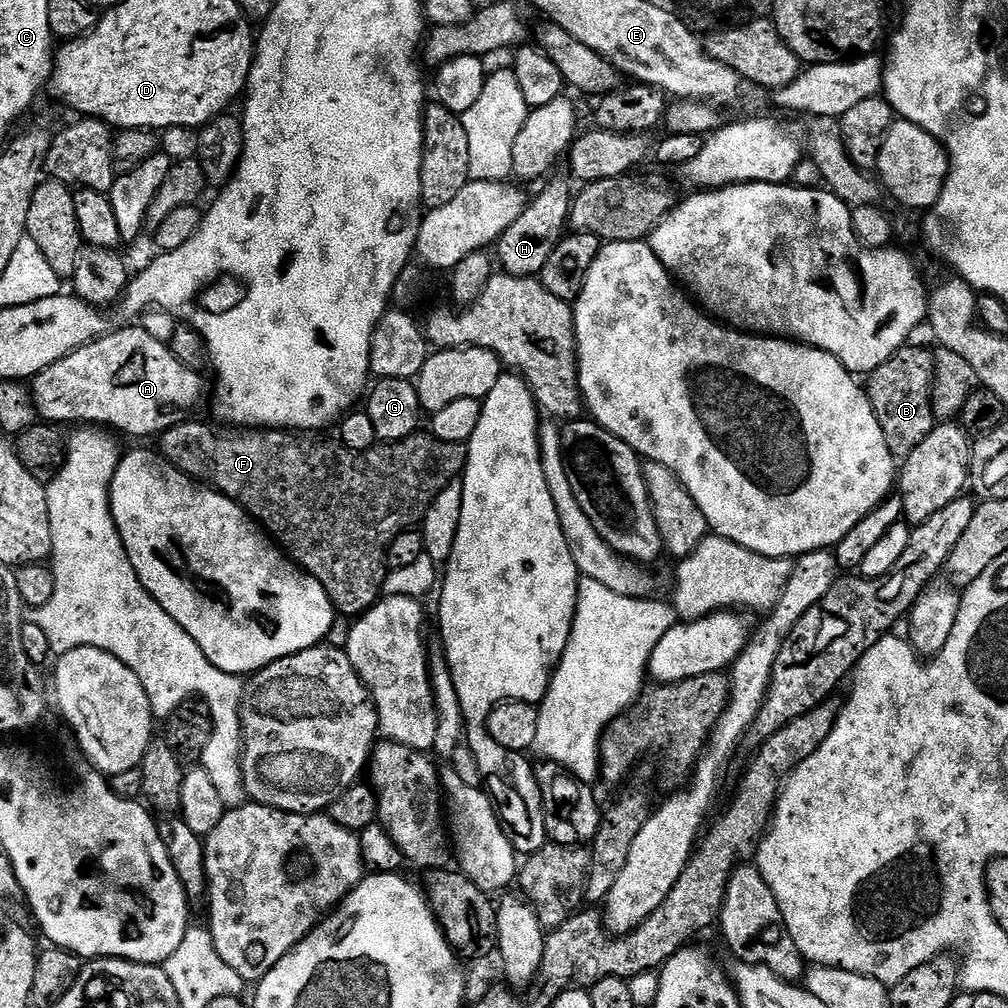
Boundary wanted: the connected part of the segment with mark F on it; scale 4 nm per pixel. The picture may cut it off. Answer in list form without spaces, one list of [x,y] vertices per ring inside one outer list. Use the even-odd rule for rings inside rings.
[[[196,418],[177,422],[160,433],[158,437],[160,455],[192,479],[199,480],[201,484],[207,484],[209,488],[221,492],[223,496],[239,504],[291,559],[295,560],[305,572],[309,572],[324,587],[333,608],[341,617],[359,617],[381,599],[384,583],[390,571],[388,566],[390,542],[394,542],[394,538],[398,538],[398,534],[402,534],[407,528],[423,525],[426,510],[430,510],[430,502],[434,502],[434,498],[438,498],[438,494],[442,494],[442,490],[446,490],[446,486],[450,486],[450,482],[463,473],[464,466],[468,463],[468,449],[465,445],[442,442],[424,430],[417,431],[415,436],[407,436],[391,442],[378,442],[370,450],[355,452],[340,443],[339,439],[327,440],[324,437],[327,435],[324,434],[305,434],[295,430],[229,430],[227,427],[217,426],[215,423],[212,423],[213,425],[199,424],[198,421],[192,419]]]

